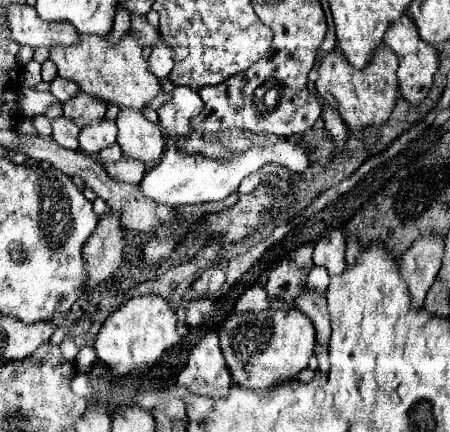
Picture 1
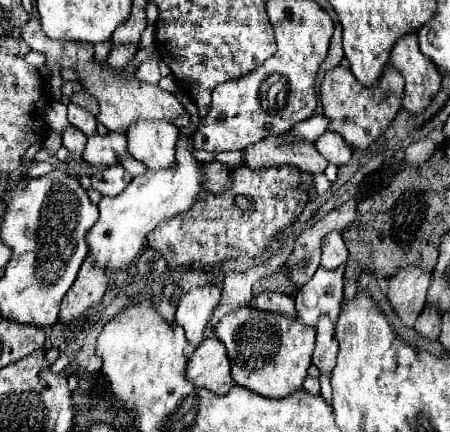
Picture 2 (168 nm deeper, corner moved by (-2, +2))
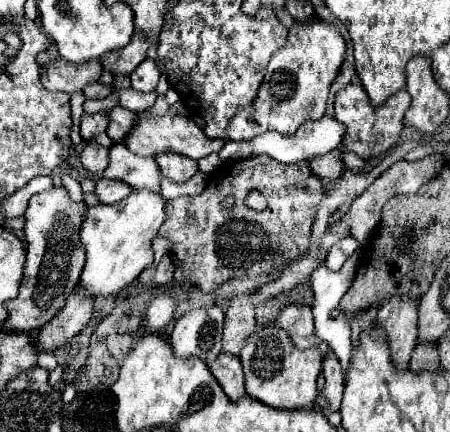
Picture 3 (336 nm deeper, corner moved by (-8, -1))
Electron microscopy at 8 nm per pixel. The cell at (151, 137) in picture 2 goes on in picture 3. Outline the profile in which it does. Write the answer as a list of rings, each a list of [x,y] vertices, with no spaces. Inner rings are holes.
[[[158,153],[156,163],[164,177],[172,181],[186,181],[198,171],[198,163],[176,153]]]

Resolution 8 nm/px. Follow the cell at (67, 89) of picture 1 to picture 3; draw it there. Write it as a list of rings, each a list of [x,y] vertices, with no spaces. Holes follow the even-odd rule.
[[[124,107],[104,109],[104,115],[108,117],[108,131],[106,133],[116,143],[122,143],[120,137],[124,137],[124,133],[128,133],[128,129],[132,129],[132,121],[136,121],[136,115]]]

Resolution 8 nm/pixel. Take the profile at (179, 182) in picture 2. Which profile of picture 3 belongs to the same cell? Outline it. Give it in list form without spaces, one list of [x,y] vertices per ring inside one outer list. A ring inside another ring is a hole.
[[[140,189],[116,205],[96,205],[86,211],[80,241],[86,247],[86,265],[80,289],[88,295],[104,297],[130,285],[154,261],[152,239],[166,221],[166,197],[150,189]]]

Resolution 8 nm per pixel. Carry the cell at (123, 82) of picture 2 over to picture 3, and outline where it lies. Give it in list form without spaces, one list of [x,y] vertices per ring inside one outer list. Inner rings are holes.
[[[140,113],[132,131],[124,137],[124,145],[132,153],[144,155],[144,157],[154,157],[156,153],[162,153],[162,151],[174,151],[190,159],[202,159],[210,153],[218,153],[224,147],[224,143],[226,143],[224,139],[204,137],[202,129],[182,113],[166,113],[164,117],[148,117],[148,113]]]

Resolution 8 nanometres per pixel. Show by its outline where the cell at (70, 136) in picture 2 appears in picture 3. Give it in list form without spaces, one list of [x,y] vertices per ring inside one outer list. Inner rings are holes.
[[[86,143],[84,151],[80,155],[80,161],[82,161],[84,169],[102,175],[108,165],[108,149],[98,143]]]

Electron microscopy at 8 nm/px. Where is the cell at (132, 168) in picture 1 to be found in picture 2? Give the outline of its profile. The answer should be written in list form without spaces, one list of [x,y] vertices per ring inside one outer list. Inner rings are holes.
[[[118,164],[118,166],[108,166],[100,168],[96,174],[92,174],[92,188],[100,192],[102,196],[116,196],[120,194],[128,184],[132,176]]]

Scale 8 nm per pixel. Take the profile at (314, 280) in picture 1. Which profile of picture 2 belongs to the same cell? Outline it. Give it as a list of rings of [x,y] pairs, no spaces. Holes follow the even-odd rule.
[[[346,266],[336,270],[318,268],[314,278],[300,288],[296,294],[296,312],[306,326],[316,328],[320,316],[328,316],[332,322],[338,320],[340,302],[344,298],[344,270]]]

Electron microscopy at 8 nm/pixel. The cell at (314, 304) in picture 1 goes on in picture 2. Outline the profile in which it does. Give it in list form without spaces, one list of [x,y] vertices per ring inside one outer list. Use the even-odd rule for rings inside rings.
[[[322,316],[316,332],[318,332],[318,338],[316,338],[316,350],[314,350],[312,362],[318,366],[322,374],[330,376],[336,366],[336,354],[338,354],[338,342],[336,342],[336,334],[330,318]]]

